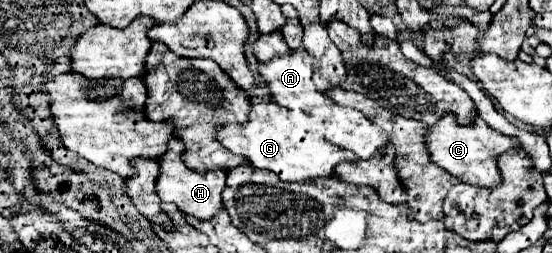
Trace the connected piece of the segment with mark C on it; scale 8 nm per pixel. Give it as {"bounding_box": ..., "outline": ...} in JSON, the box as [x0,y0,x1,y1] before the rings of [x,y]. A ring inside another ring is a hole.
{"bounding_box":[425,115,519,189],"outline":[[[443,115],[439,119],[439,123],[429,125],[425,143],[427,143],[427,151],[431,155],[431,161],[437,163],[441,169],[445,169],[447,173],[451,173],[453,177],[457,177],[463,183],[489,187],[489,189],[493,189],[495,185],[501,183],[501,173],[497,169],[495,157],[499,153],[519,145],[517,139],[501,135],[499,131],[491,129],[483,119],[473,121],[469,125],[459,125],[459,123],[455,123],[453,115]]]}

